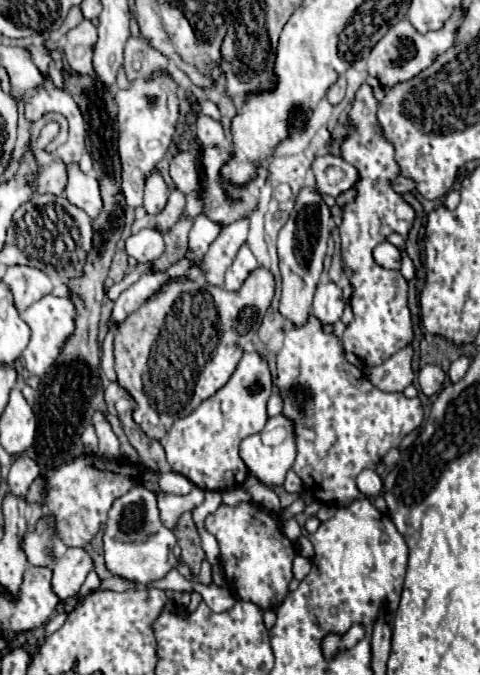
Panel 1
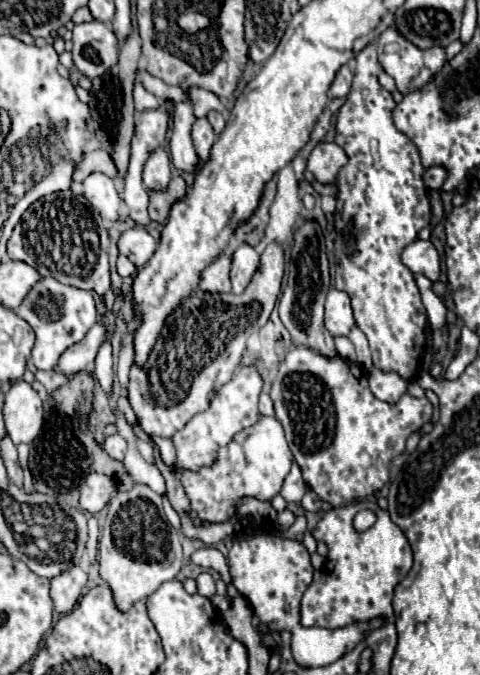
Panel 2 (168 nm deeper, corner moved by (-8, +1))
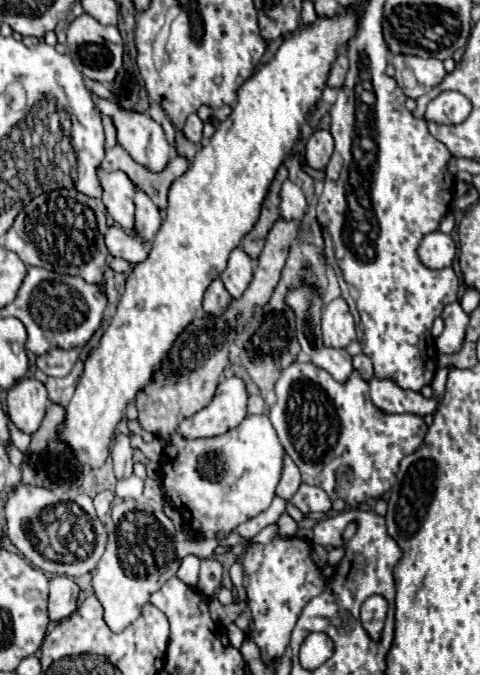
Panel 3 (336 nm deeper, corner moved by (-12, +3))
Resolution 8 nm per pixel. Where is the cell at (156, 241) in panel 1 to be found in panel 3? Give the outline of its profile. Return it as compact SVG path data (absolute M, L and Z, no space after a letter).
M110 226L108 236L106 236L106 246L112 256L124 258L130 264L144 262L148 258L148 246L140 236L126 234L120 226Z

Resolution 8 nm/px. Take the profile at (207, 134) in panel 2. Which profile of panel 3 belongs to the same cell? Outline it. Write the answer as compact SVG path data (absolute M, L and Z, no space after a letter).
M192 114L192 116L188 116L188 120L186 120L184 136L186 136L190 142L198 144L198 142L202 142L202 128L204 128L204 122L198 118L198 114Z

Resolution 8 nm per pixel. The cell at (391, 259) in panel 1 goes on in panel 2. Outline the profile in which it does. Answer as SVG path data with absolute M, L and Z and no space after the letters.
M414 240L408 244L402 252L402 262L414 274L424 274L432 282L440 276L440 254L430 240Z

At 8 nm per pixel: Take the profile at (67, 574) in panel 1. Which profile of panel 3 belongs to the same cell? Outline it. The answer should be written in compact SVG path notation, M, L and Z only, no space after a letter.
M54 576L50 580L50 602L48 602L48 614L52 622L58 622L62 618L68 618L76 610L78 600L78 584L70 576Z

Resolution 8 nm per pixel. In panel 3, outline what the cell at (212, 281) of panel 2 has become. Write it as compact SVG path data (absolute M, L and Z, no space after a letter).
M220 278L212 280L212 284L208 286L208 290L204 292L204 312L206 314L216 314L216 312L224 312L224 308L230 304L230 294L224 286L224 282Z

